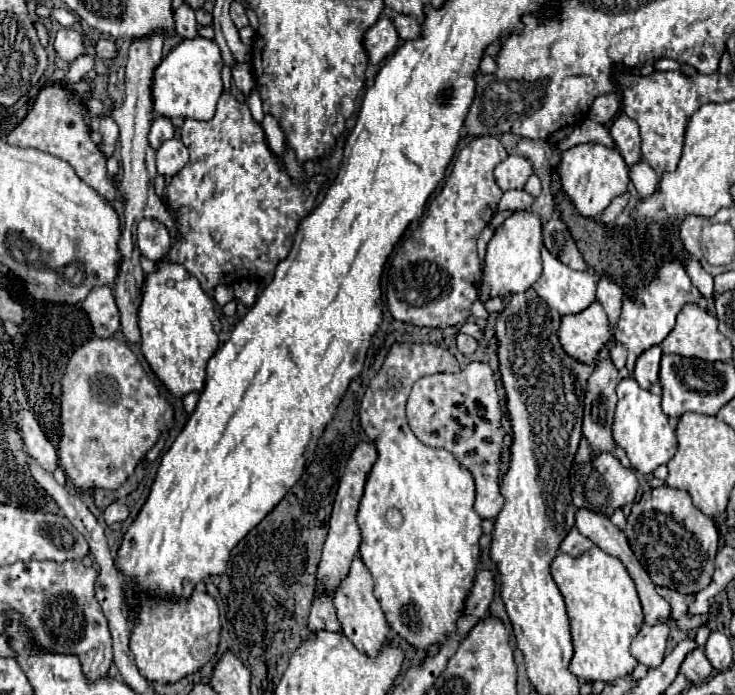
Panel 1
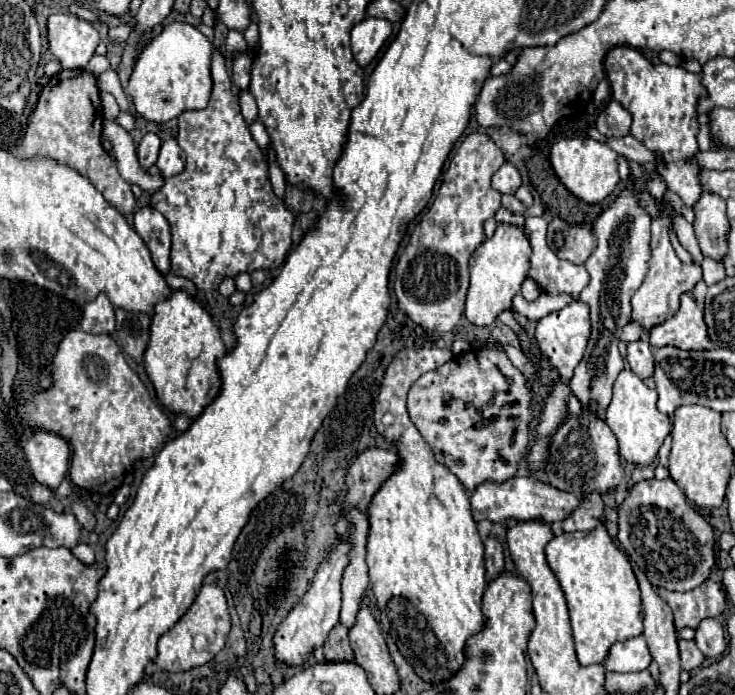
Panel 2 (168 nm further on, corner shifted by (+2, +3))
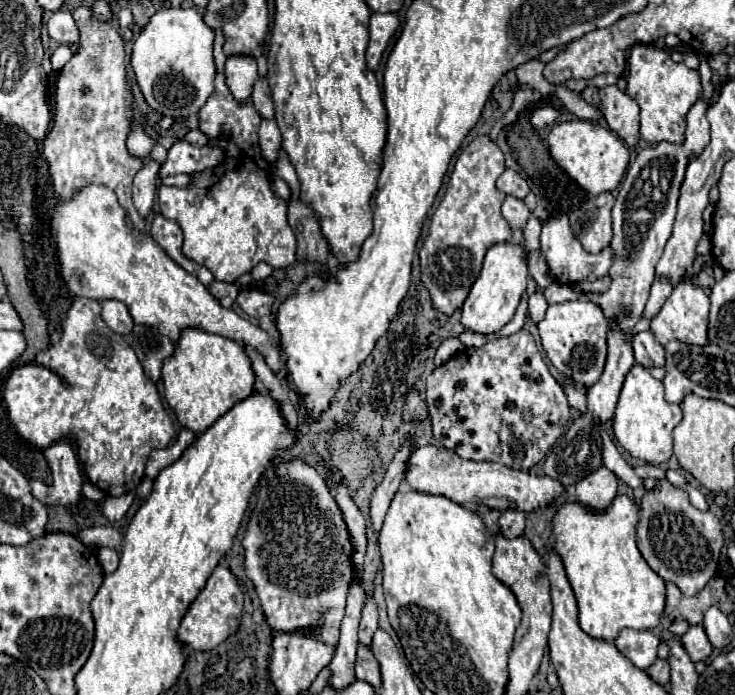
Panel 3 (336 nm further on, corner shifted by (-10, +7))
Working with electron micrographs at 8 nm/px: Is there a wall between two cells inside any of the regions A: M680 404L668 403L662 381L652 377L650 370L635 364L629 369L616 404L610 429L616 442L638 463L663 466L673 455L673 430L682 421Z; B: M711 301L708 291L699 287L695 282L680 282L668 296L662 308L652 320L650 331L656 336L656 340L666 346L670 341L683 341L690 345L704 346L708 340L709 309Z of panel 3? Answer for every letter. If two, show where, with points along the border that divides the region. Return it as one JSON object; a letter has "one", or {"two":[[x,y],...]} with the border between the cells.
{"A":"one","B":"one"}

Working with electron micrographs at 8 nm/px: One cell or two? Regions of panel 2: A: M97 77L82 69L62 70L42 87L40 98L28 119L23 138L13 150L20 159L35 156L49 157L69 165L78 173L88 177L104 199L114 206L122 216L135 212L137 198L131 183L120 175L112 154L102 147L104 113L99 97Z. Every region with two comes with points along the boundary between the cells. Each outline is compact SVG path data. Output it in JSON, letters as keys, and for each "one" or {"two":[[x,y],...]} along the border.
{"A":"one"}

